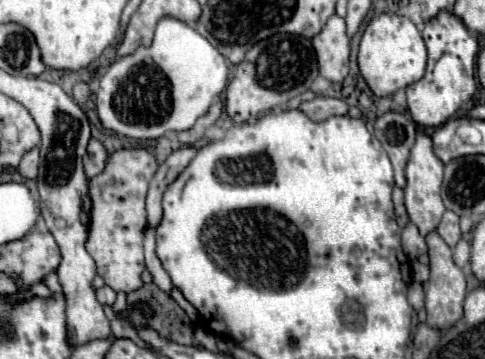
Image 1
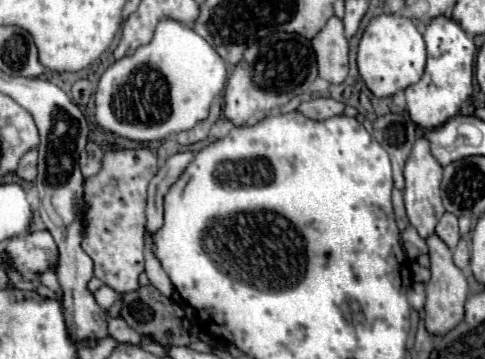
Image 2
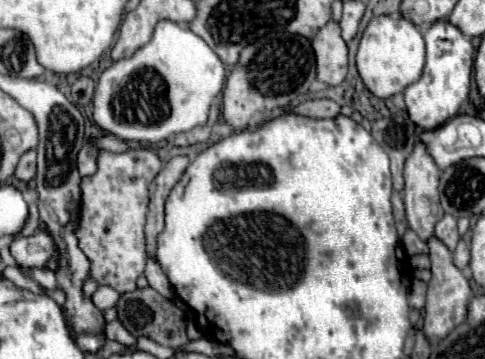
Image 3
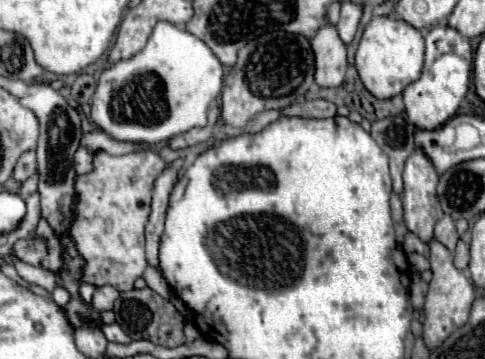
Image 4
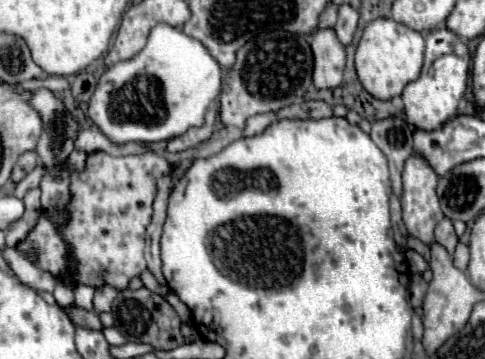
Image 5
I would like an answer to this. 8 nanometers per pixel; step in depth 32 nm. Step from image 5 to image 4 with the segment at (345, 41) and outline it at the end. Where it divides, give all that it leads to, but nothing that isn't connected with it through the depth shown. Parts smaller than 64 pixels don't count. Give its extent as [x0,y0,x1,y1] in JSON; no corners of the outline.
[336,2,362,44]

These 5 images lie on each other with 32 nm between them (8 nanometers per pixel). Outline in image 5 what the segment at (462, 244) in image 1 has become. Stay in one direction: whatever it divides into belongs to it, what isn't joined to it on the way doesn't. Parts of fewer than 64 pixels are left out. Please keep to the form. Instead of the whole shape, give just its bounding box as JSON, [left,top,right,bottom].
[454,244,468,270]

